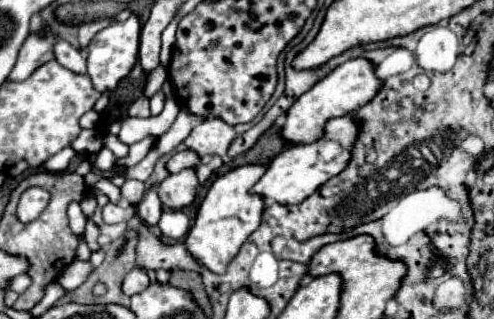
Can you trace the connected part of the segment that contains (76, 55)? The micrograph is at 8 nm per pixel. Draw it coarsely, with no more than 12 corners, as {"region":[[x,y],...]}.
{"region":[[65,40],[55,44],[55,60],[75,74],[87,74],[81,50]]}

